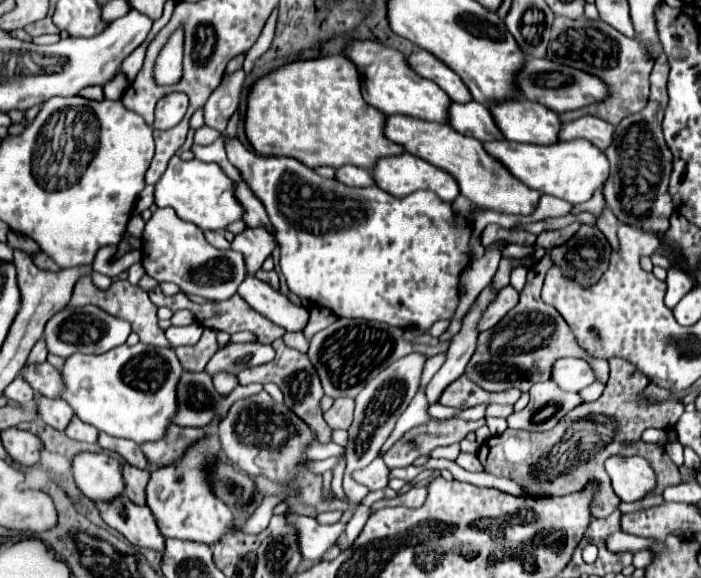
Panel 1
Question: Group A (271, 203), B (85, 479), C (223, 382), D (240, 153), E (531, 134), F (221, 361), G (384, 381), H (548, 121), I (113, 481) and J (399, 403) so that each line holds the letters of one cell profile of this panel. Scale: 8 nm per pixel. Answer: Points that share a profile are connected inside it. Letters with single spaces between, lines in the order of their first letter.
A D
B I
C
E H
F
G J

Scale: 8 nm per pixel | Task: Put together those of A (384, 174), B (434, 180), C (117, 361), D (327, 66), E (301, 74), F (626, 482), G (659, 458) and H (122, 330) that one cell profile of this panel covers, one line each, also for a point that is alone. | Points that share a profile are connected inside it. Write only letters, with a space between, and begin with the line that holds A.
A B
C
D E
F
G
H

